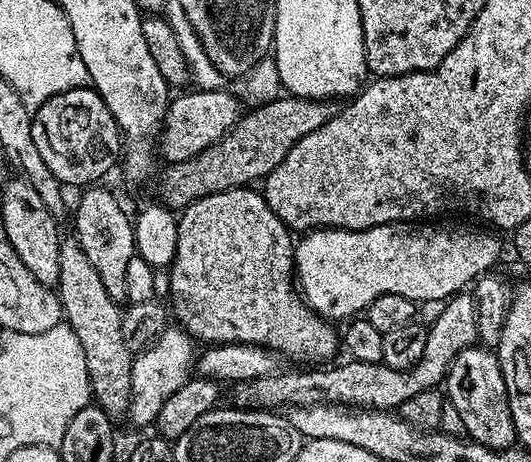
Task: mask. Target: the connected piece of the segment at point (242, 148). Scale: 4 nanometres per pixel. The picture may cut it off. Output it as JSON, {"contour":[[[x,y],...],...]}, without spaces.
{"contour":[[[282,96],[242,115],[235,127],[221,140],[217,140],[205,152],[189,156],[189,160],[172,162],[162,167],[159,178],[158,201],[172,212],[181,212],[189,204],[210,194],[250,187],[269,176],[285,156],[289,148],[297,144],[309,132],[317,132],[329,120],[333,120],[336,103],[322,98],[297,98]]]}

